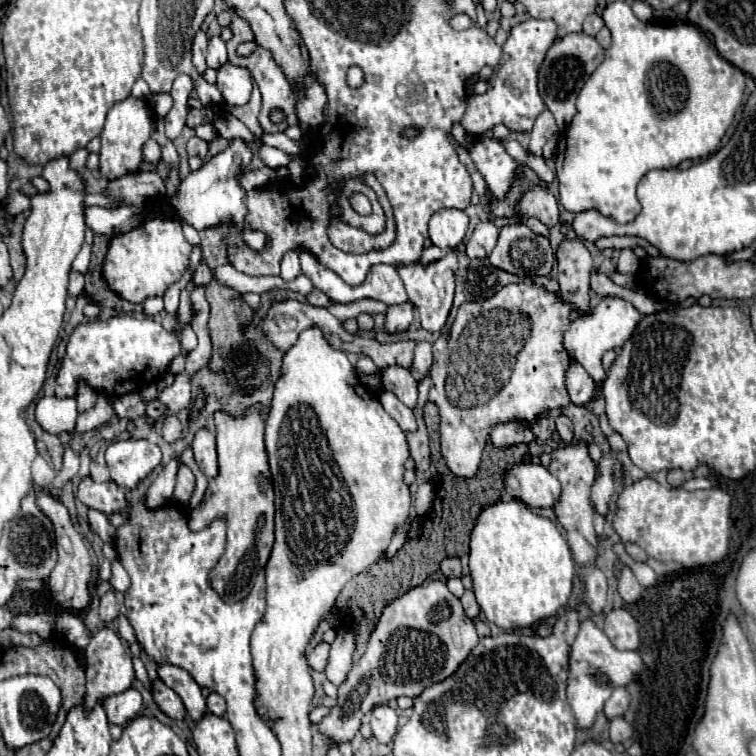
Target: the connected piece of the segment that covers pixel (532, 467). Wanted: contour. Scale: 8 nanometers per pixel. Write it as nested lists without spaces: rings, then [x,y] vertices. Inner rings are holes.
[[[517,463],[513,465],[503,479],[505,491],[533,509],[553,507],[561,487],[559,481],[543,467],[535,463]]]

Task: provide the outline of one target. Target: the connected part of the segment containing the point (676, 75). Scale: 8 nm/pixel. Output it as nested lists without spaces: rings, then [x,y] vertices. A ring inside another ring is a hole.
[[[625,1],[609,3],[603,9],[603,19],[613,37],[611,47],[605,51],[605,61],[583,85],[577,99],[577,115],[557,139],[555,165],[559,201],[571,213],[595,209],[615,223],[627,225],[641,211],[637,183],[641,183],[645,173],[653,169],[673,169],[681,161],[705,159],[721,147],[721,139],[743,101],[745,75],[727,63],[713,43],[701,35],[699,27],[691,23],[669,27],[643,23]]]

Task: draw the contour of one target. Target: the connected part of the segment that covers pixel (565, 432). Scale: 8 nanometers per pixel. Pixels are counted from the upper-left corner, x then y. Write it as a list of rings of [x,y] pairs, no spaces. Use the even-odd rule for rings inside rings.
[[[557,415],[557,419],[555,419],[555,425],[557,425],[557,433],[559,433],[559,437],[563,439],[563,441],[571,441],[573,439],[573,423],[571,423],[571,419],[567,417],[567,415]]]

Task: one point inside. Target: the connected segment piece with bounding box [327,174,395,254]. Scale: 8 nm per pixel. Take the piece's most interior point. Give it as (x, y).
(346, 237)

